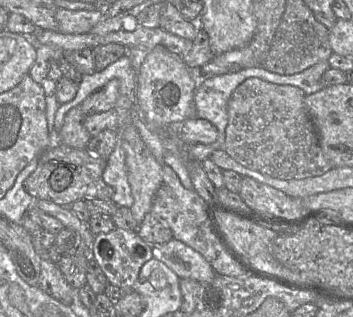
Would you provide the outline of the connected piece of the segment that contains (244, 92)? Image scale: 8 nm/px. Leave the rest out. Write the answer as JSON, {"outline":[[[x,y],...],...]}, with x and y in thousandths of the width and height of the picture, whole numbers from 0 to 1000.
{"outline":[[[708,243],[660,287],[646,319],[646,394],[635,473],[680,521],[796,568],[853,568],[909,555],[941,533],[921,498],[887,382],[864,334],[867,297],[827,268],[754,259]]]}

